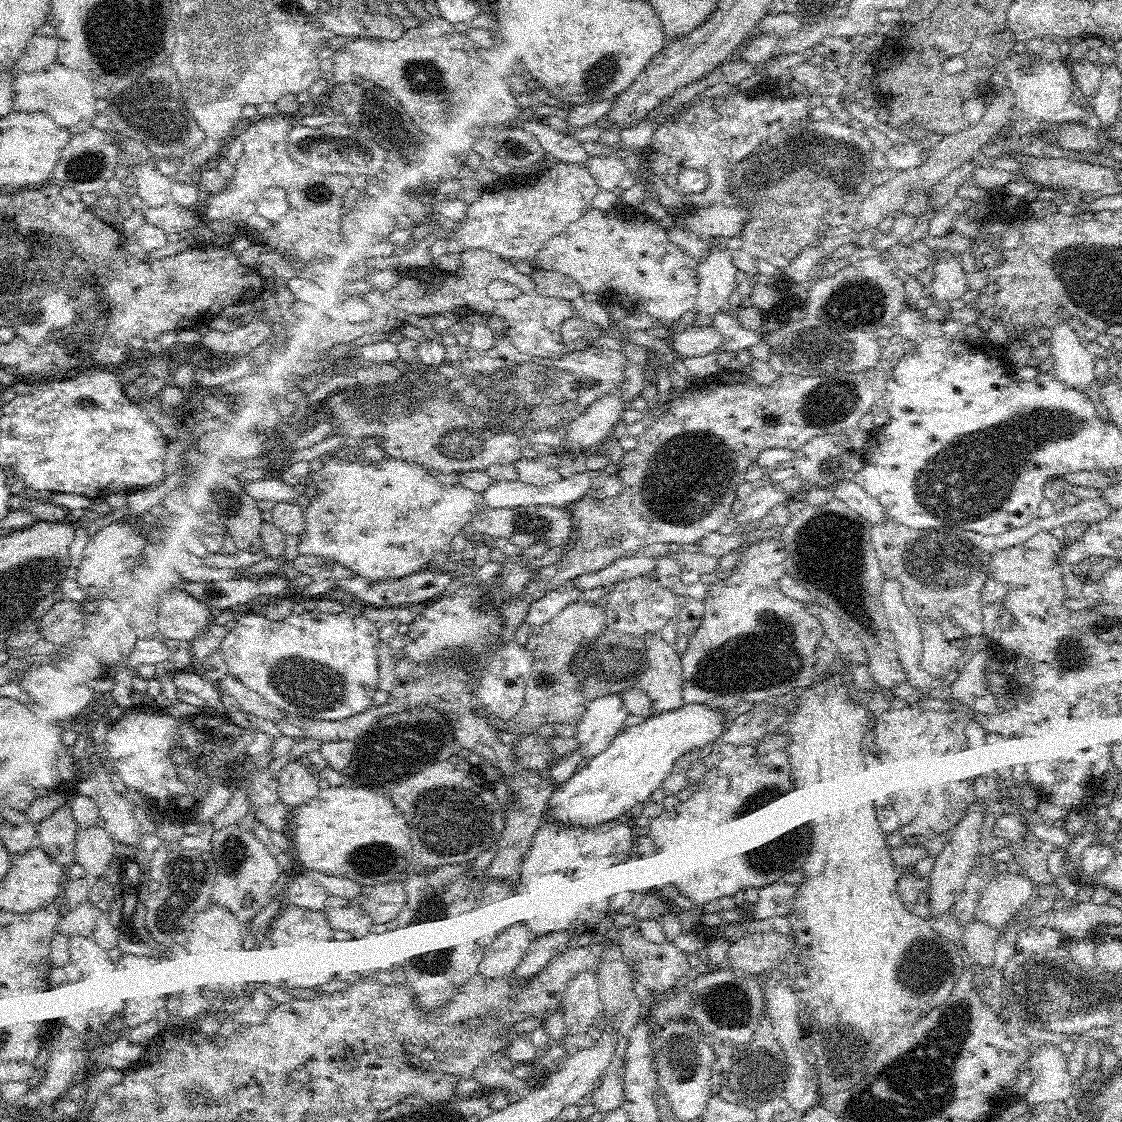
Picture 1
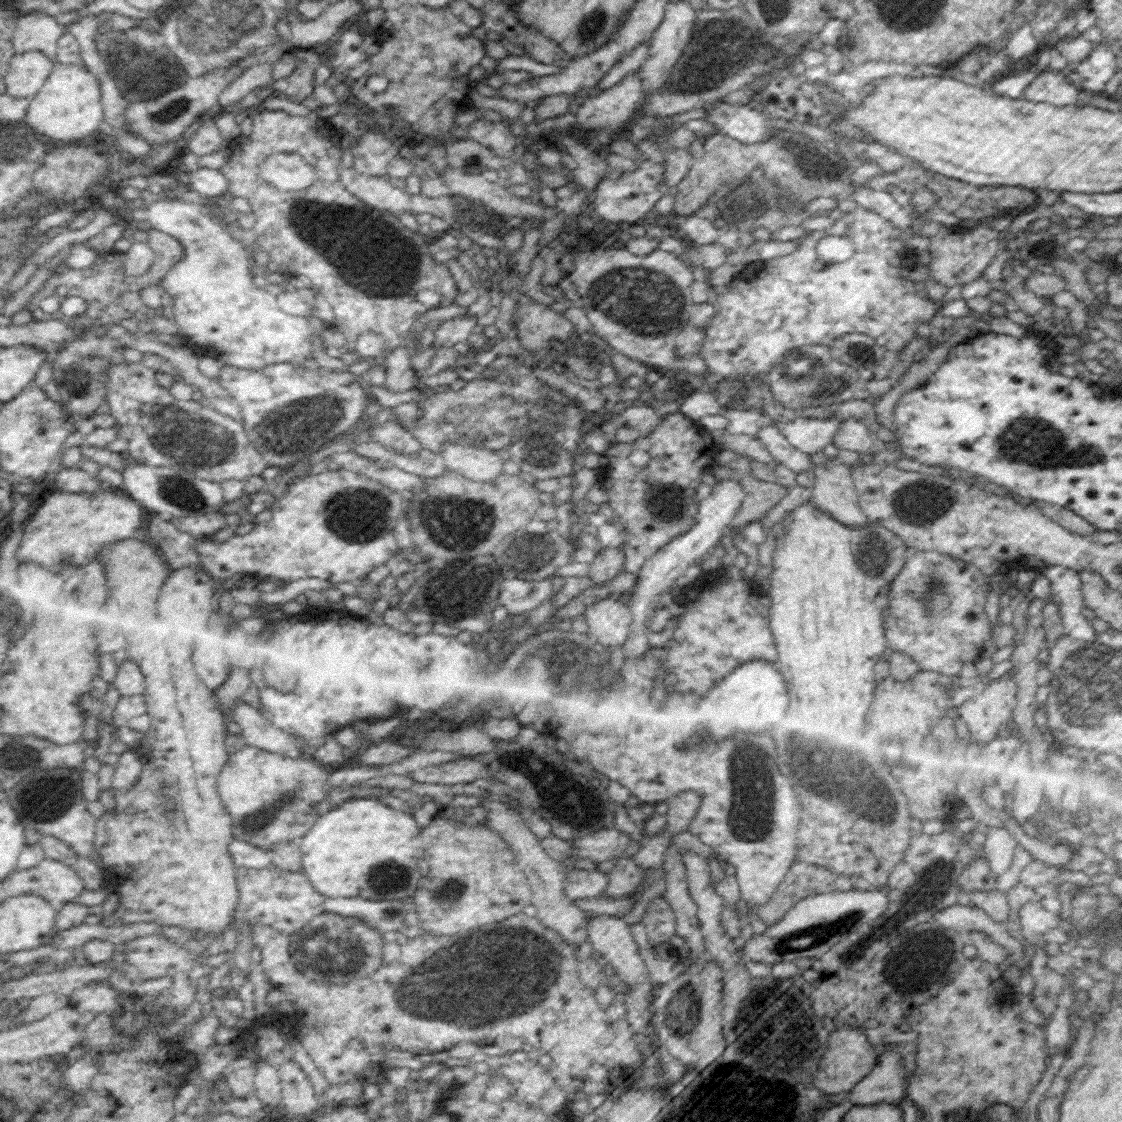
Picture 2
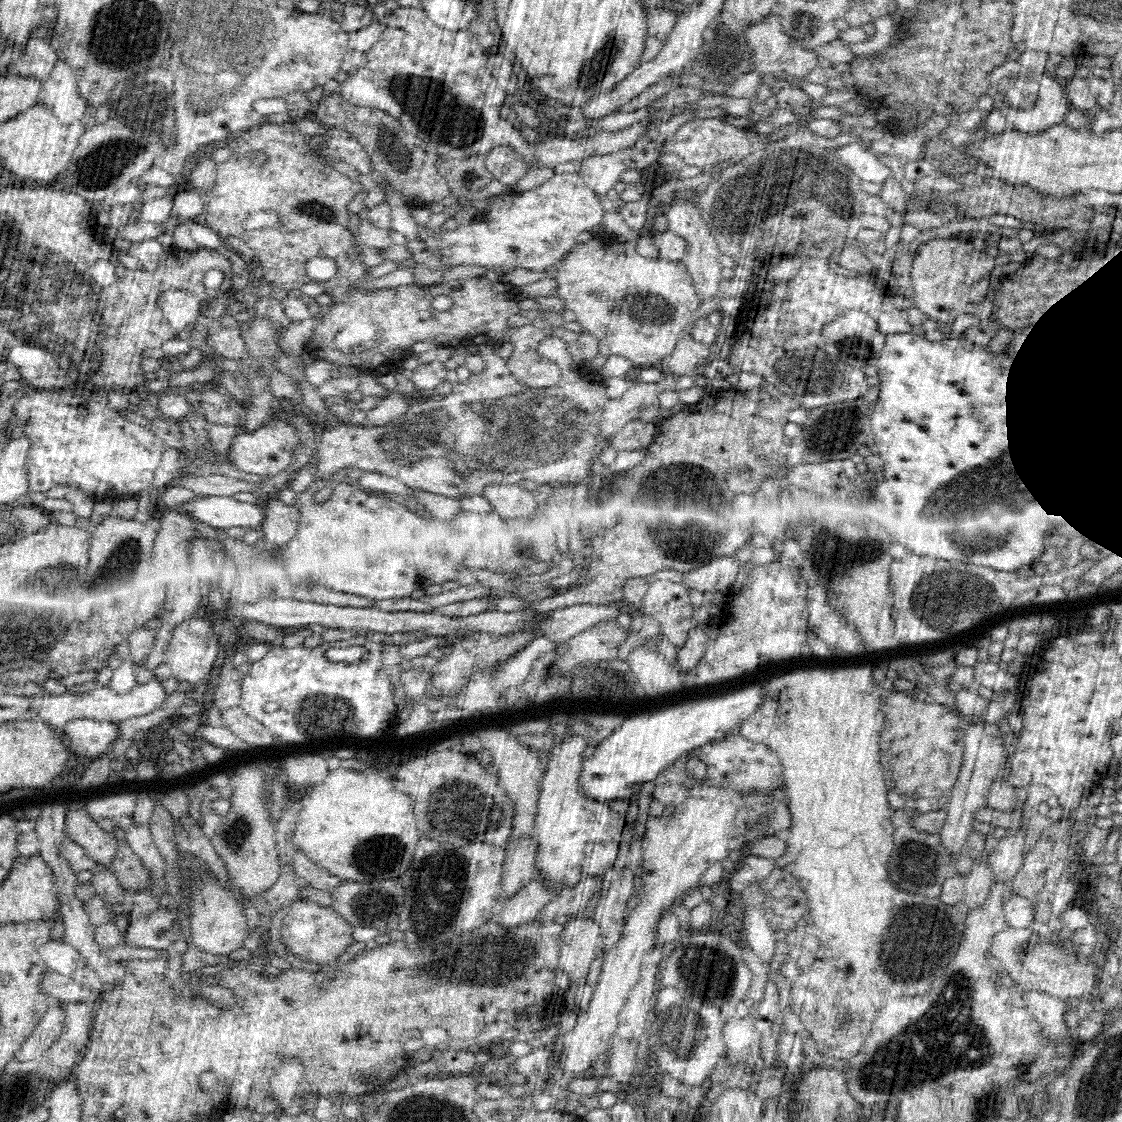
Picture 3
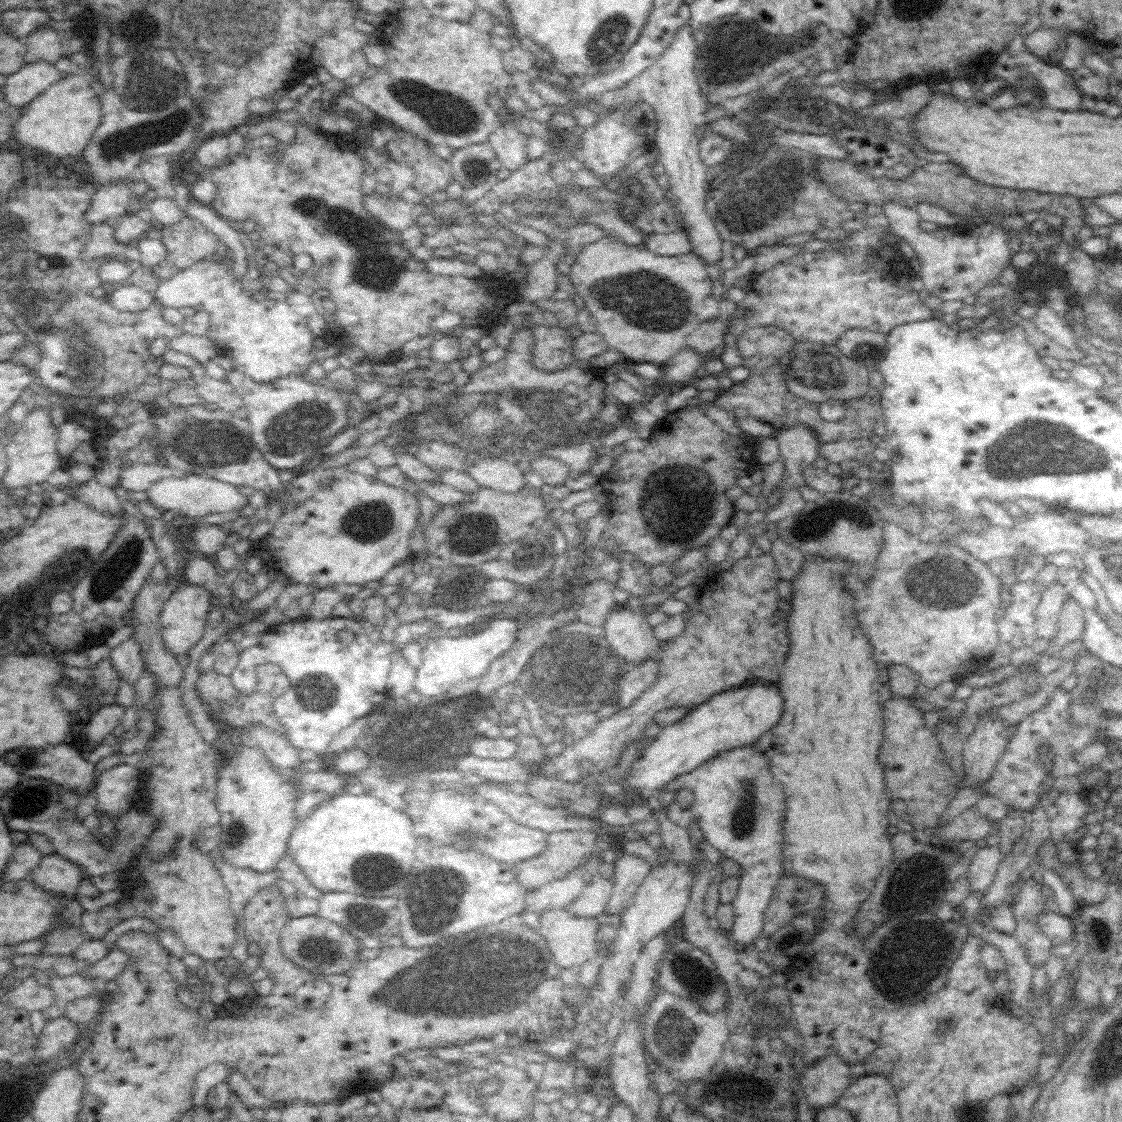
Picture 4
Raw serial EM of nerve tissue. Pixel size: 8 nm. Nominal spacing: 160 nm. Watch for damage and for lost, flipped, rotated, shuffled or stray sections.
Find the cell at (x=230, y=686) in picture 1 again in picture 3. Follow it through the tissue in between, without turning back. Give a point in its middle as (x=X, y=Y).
(x=250, y=731)

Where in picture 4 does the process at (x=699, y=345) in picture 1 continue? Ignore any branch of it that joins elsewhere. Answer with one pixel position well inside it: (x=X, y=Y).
(x=707, y=337)

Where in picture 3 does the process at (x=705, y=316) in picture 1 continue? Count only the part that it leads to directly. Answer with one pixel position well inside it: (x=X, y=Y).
(x=703, y=252)

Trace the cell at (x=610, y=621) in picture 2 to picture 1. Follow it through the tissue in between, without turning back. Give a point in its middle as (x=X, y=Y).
(x=663, y=682)

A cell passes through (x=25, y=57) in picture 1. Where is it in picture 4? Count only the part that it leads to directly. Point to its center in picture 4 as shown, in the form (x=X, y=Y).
(x=43, y=45)

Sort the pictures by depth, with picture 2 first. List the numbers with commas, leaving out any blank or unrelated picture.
2, 4, 3, 1

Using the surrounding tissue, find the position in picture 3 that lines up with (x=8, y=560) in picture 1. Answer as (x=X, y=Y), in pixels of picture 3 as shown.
(x=9, y=581)

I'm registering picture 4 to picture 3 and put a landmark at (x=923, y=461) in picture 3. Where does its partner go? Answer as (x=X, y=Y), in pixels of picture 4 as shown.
(x=929, y=447)

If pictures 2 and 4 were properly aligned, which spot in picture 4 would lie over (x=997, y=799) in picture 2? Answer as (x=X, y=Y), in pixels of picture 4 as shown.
(x=988, y=798)

